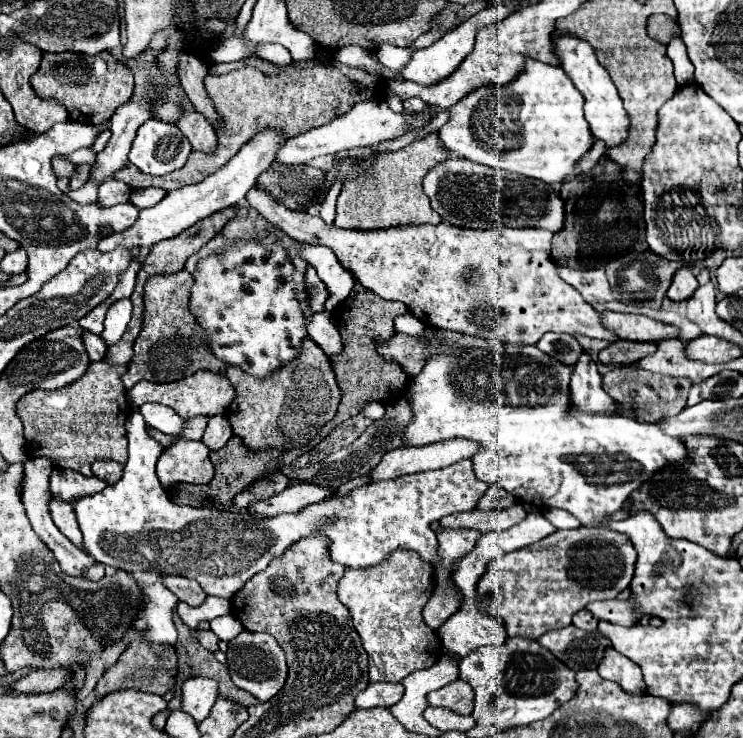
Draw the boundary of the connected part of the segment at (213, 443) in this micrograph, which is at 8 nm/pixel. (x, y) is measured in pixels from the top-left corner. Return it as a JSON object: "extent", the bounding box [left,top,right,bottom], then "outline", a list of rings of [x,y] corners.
{"extent":[202,415,233,450],"outline":[[[216,415],[209,419],[202,442],[210,450],[218,450],[226,445],[233,432],[226,415]]]}

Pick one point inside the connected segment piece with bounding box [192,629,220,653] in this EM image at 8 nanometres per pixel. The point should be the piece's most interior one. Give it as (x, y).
(207, 638)

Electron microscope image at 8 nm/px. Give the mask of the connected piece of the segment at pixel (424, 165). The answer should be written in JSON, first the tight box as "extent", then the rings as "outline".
{"extent":[334,133,448,231],"outline":[[[430,133],[428,137],[414,141],[400,151],[378,153],[368,173],[360,175],[352,183],[346,183],[342,189],[336,205],[334,225],[354,231],[378,231],[406,225],[438,225],[440,215],[432,211],[430,201],[422,189],[422,179],[434,165],[442,163],[444,159],[448,159],[448,151],[438,145],[436,133]]]}

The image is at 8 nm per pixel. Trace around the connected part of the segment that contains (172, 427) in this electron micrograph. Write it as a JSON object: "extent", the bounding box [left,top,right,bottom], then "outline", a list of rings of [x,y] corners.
{"extent":[138,403,184,435],"outline":[[[144,403],[138,409],[146,421],[148,427],[154,427],[162,433],[170,433],[170,435],[178,435],[182,431],[184,419],[170,407],[166,405],[158,405],[158,403]]]}

